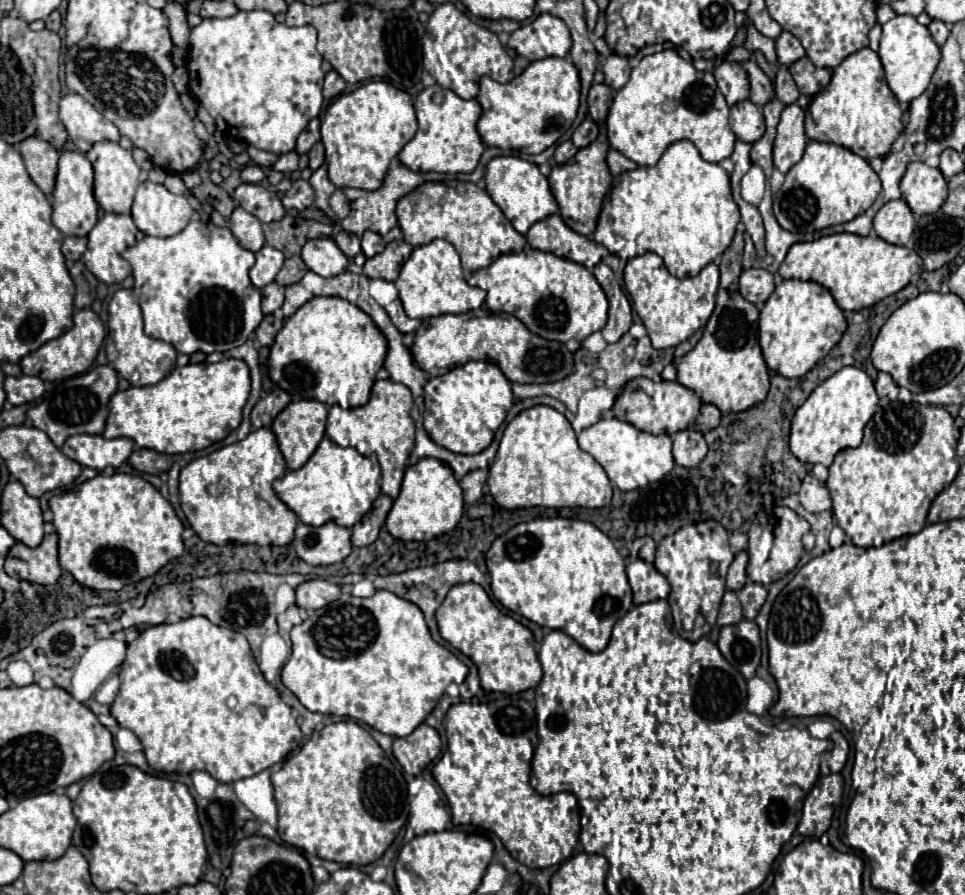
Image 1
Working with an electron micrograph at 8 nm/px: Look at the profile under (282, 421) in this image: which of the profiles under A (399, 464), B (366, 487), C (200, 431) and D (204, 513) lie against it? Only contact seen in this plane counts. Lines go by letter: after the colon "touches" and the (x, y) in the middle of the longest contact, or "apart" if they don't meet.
A: touches (326, 420)
B: touches (308, 458)
C: apart
D: touches (279, 448)

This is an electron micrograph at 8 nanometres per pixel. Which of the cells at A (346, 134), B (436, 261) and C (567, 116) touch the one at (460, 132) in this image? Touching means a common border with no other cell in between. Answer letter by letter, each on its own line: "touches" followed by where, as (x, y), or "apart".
A: touches (415, 131)
B: apart
C: touches (477, 121)

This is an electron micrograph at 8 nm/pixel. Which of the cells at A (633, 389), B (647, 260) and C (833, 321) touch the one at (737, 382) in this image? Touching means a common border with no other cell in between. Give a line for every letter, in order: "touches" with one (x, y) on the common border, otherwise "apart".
A: touches (688, 388)
B: touches (713, 308)
C: touches (759, 343)

